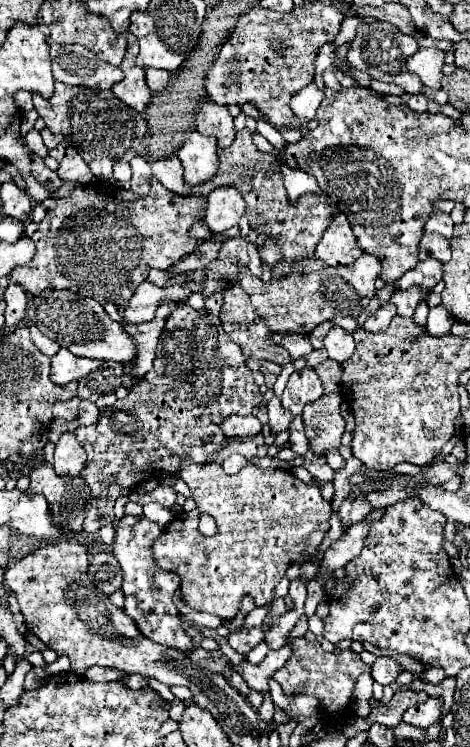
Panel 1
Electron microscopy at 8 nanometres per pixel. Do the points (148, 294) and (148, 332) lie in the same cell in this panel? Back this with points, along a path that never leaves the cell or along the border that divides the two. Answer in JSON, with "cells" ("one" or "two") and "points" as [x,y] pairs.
{"cells":"two","points":[[123,326],[140,325],[150,322],[150,320],[154,319],[156,310],[158,309],[158,306],[160,304],[173,301],[180,301],[182,304]]}

